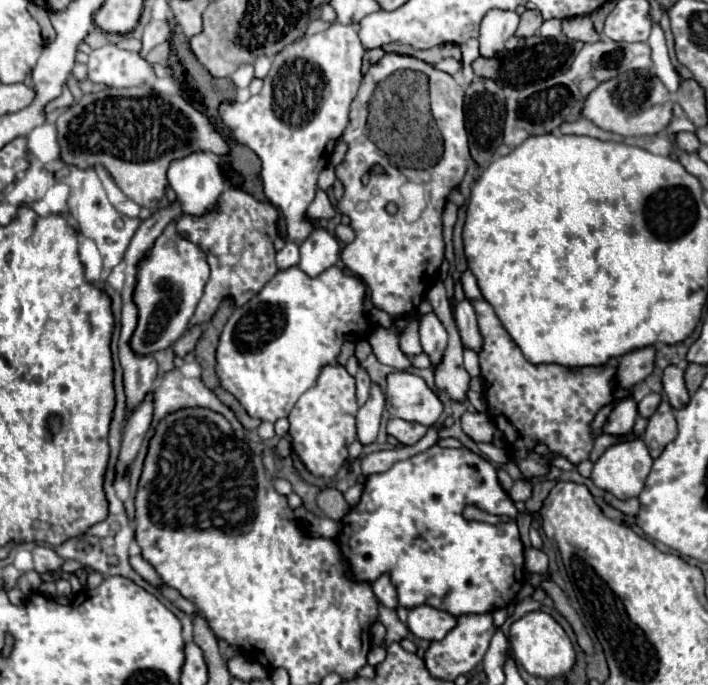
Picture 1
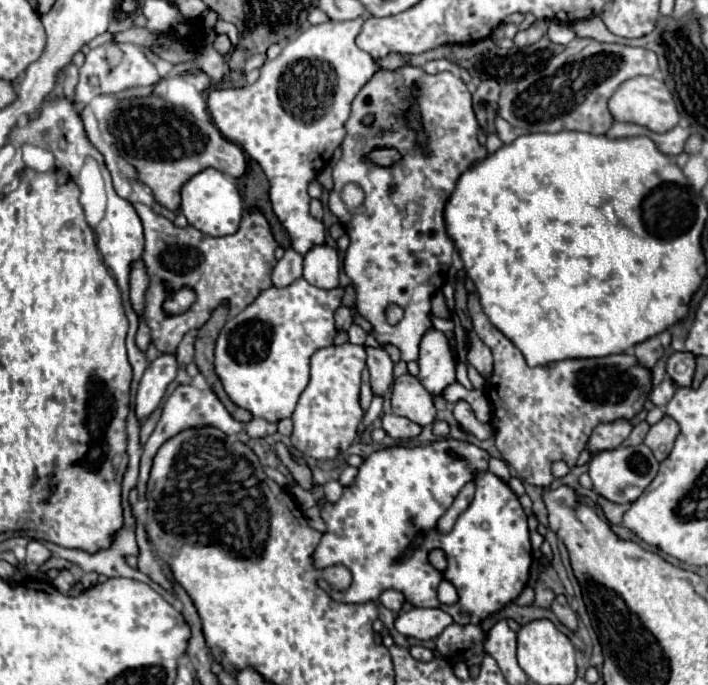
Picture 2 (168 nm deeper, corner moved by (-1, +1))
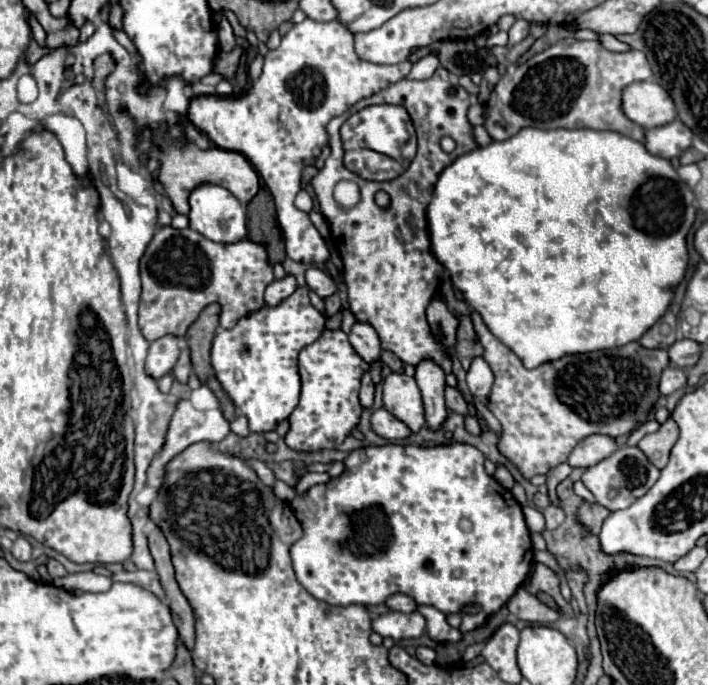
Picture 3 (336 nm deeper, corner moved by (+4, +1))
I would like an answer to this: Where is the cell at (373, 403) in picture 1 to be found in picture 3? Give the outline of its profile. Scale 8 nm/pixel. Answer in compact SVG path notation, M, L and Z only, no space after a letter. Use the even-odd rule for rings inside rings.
M356 321L356 325L350 331L350 343L356 349L356 353L368 365L380 361L380 353L382 353L380 339L378 339L378 335L376 335L376 331L372 327L366 327L366 323L358 323Z

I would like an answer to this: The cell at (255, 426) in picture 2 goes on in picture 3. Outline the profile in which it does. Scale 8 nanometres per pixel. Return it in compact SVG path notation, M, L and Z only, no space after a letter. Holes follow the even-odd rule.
M238 415L232 423L230 423L230 429L236 433L236 435L240 435L240 437L248 437L252 431L248 429L248 419L244 417L244 415Z

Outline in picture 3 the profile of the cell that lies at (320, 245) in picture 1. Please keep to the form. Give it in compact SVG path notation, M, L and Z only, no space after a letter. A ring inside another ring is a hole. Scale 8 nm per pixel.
M310 267L306 271L306 285L320 297L330 297L332 293L336 293L336 285L330 279L330 275L318 267Z

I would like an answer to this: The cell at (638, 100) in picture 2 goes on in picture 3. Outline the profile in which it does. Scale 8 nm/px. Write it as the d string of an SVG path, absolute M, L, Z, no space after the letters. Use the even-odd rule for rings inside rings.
M654 81L630 83L622 91L622 111L644 129L662 127L676 117L670 95Z

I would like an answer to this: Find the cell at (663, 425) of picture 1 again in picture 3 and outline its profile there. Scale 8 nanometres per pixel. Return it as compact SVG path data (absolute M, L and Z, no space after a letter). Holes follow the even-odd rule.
M668 419L666 423L660 425L660 429L656 433L650 433L644 439L640 439L638 447L646 453L646 457L658 469L662 469L668 463L668 455L670 455L672 445L676 443L676 439L678 439L678 425L672 419Z

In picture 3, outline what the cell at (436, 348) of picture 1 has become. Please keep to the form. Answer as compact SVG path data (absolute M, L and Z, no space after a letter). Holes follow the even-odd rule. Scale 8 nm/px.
M422 359L416 365L416 383L422 393L424 409L426 409L426 425L430 429L438 429L442 421L446 419L446 403L444 403L444 391L446 391L446 373L442 367L432 359Z

